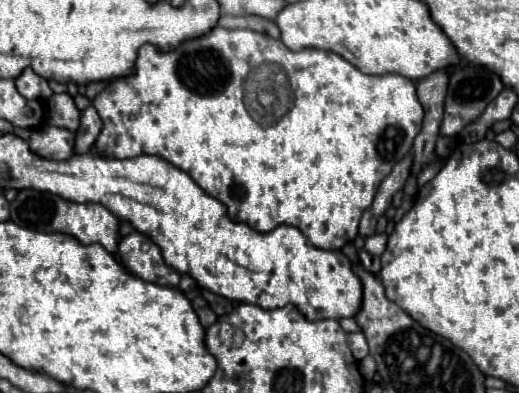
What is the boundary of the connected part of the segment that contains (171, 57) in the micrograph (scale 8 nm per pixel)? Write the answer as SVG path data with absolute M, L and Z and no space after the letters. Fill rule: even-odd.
M217 26L217 28L215 28L215 30L211 30L211 32L209 32L205 38L201 38L201 40L187 40L187 42L183 42L179 48L175 48L175 50L171 50L171 52L159 52L155 46L151 46L151 44L145 44L145 46L139 50L139 58L137 58L137 64L135 64L135 68L137 68L137 72L135 72L133 76L127 76L127 78L113 80L111 84L107 84L109 88L105 88L103 92L99 92L99 94L97 94L97 98L93 100L93 106L97 108L97 112L99 112L101 120L103 120L101 134L99 134L97 142L95 142L95 148L97 148L97 152L99 152L101 156L107 156L107 158L135 158L135 156L141 156L141 154L159 156L159 158L167 160L169 164L177 166L179 170L183 170L185 174L189 174L189 176L193 178L193 182L195 182L195 184L199 184L199 186L203 188L203 192L207 192L211 198L215 198L215 200L219 200L221 204L225 204L225 208L227 208L227 216L229 216L233 222L243 222L243 224L249 224L249 226L251 226L253 230L257 230L257 232L271 232L275 226L281 226L281 224L295 226L295 228L299 228L299 230L305 234L305 238L307 238L307 240L311 240L311 246L315 246L315 248L321 248L321 250L341 250L341 248L343 248L347 242L355 240L355 236L357 236L357 226L359 226L359 218L361 218L363 210L367 210L367 206L371 206L371 202L373 202L373 196L375 196L375 190L379 188L379 180L383 180L383 178L385 178L385 176L391 172L393 164L395 164L395 162L399 162L399 160L401 160L401 158L403 158L403 156L405 156L405 154L411 150L411 142L413 142L413 138L419 134L419 122L423 120L423 108L419 106L419 100L415 98L415 82L411 82L409 78L405 78L405 76L399 76L399 74L369 76L369 74L363 74L361 70L357 70L357 68L355 68L351 62L347 62L345 58L341 58L341 56L339 56L339 54L335 54L335 52L325 52L325 50L317 50L317 48L305 48L305 50L293 52L293 50L289 50L289 48L287 48L287 46L285 46L281 40L273 40L273 38L271 38L271 36L267 36L267 34L259 34L259 32L253 32L253 30L227 30L227 28L221 28L221 26ZM229 60L239 60L239 64L237 64L235 68L231 68ZM267 62L281 64L283 68L273 68L273 64L267 64ZM265 92L273 92L273 94L275 94L275 100L286 100L288 102L275 101L273 104L271 104L271 106L263 106L263 104L259 102L259 96L261 96L261 94L265 94Z

